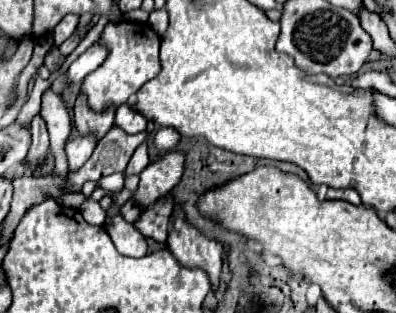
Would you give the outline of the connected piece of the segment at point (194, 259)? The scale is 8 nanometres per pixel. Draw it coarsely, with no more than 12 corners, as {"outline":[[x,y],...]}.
{"outline":[[181,216],[169,250],[185,268],[199,268],[219,288],[223,250]]}

